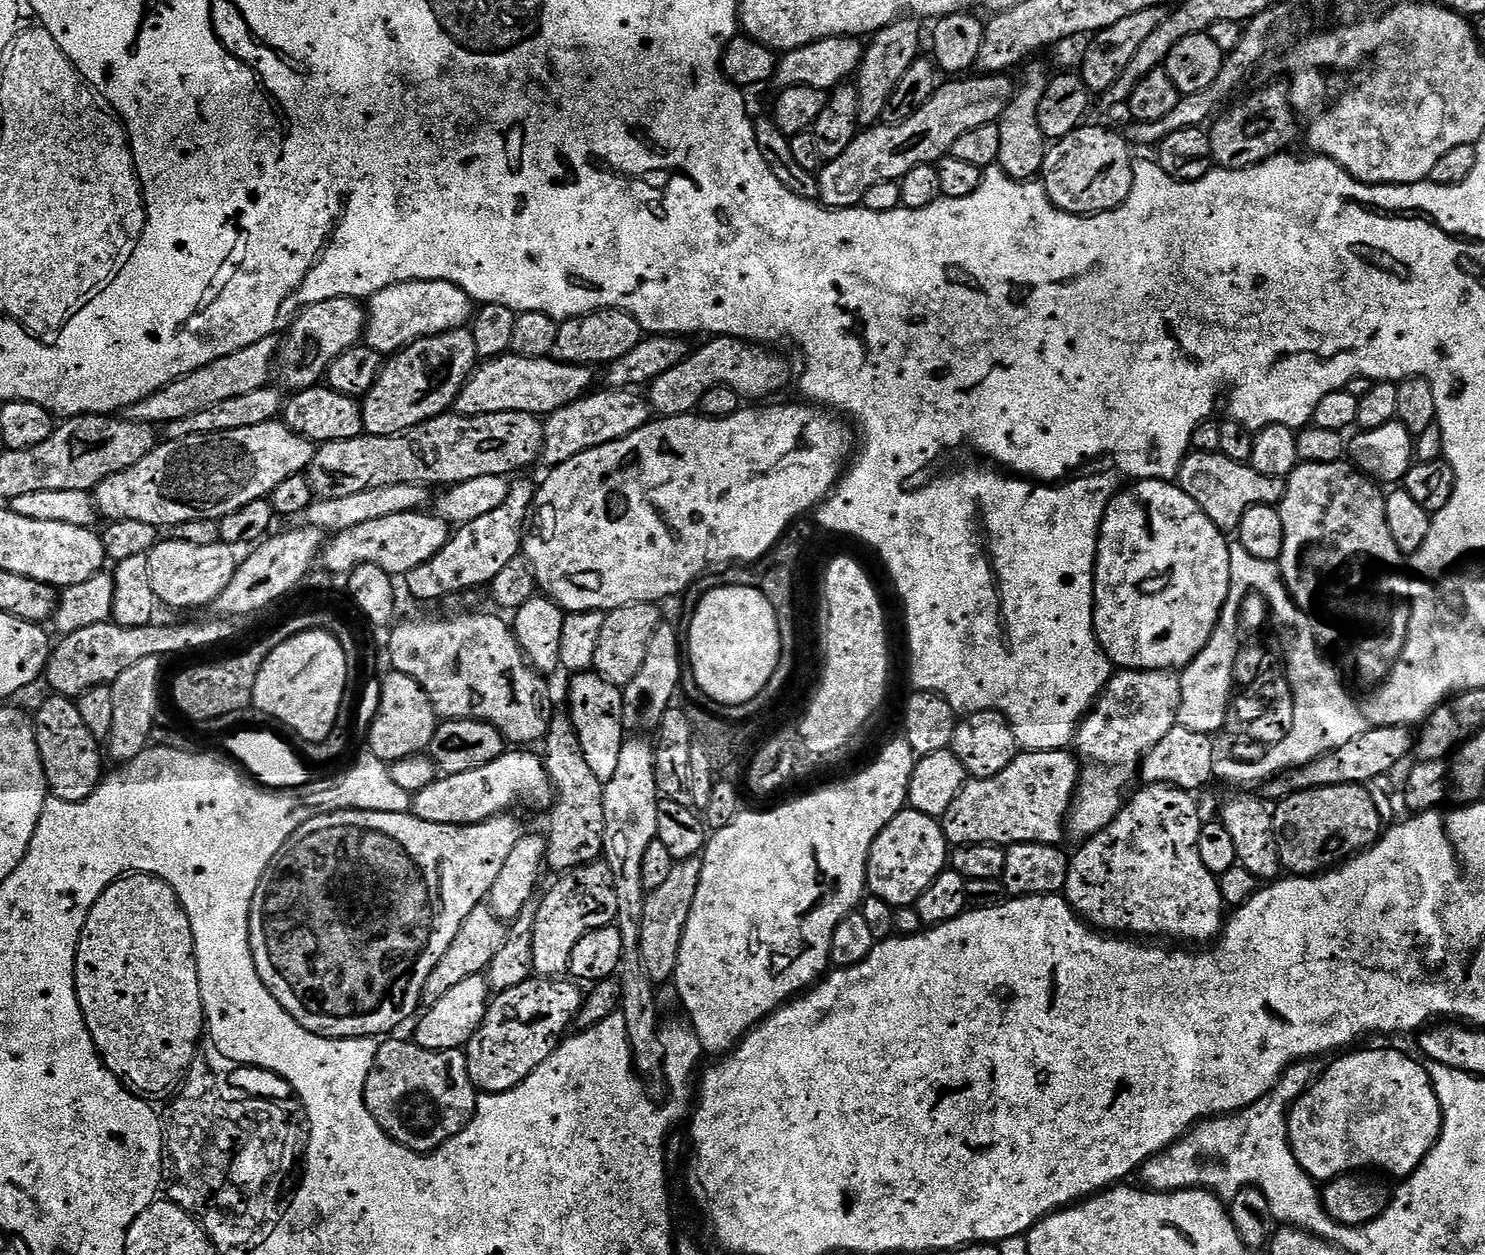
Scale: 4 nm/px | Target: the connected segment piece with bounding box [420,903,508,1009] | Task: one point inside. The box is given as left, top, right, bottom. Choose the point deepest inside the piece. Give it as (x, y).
(483, 934)

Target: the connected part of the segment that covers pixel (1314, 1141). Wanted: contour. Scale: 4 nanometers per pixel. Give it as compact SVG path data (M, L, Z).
M1368 1048L1365 1052L1356 1051L1360 1050L1337 1055L1333 1059L1337 1060L1325 1072L1323 1069L1312 1081L1312 1085L1292 1105L1288 1114L1288 1141L1294 1150L1294 1158L1298 1158L1298 1166L1302 1166L1302 1170L1306 1170L1306 1174L1317 1182L1334 1180L1336 1177L1351 1173L1353 1170L1368 1170L1364 1168L1385 1168L1392 1176L1407 1178L1424 1161L1426 1154L1434 1147L1436 1139L1440 1137L1442 1110L1438 1102L1438 1094L1434 1094L1434 1086L1432 1079L1428 1076L1428 1069L1423 1063L1420 1065L1418 1061L1411 1060L1406 1053L1399 1052L1396 1048Z

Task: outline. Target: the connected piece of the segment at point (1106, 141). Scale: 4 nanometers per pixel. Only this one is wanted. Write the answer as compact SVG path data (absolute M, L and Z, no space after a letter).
M1081 126L1055 141L1044 156L1044 164L1040 167L1039 179L1046 194L1055 208L1069 212L1071 216L1095 216L1098 212L1112 212L1130 194L1132 185L1133 149L1123 135L1111 132L1108 128L1088 128Z

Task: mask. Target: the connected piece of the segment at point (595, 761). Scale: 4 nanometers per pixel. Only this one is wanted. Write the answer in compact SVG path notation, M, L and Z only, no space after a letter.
M595 670L575 673L571 679L566 712L574 730L578 730L578 742L582 742L582 754L586 754L586 762L590 770L594 770L600 781L614 778L614 770L618 767L618 757L626 739L622 718L623 691L609 680L605 680Z

